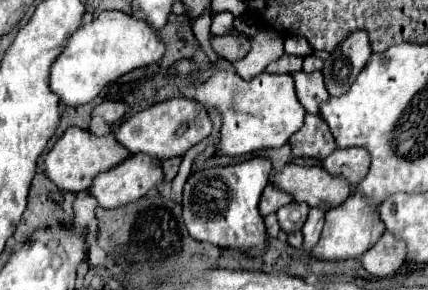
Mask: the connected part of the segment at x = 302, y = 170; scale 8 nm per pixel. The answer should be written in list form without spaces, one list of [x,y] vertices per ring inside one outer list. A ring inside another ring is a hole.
[[[292,161],[274,173],[270,183],[292,195],[296,203],[308,203],[310,207],[338,207],[350,195],[350,185],[332,177],[324,167],[306,167]]]

